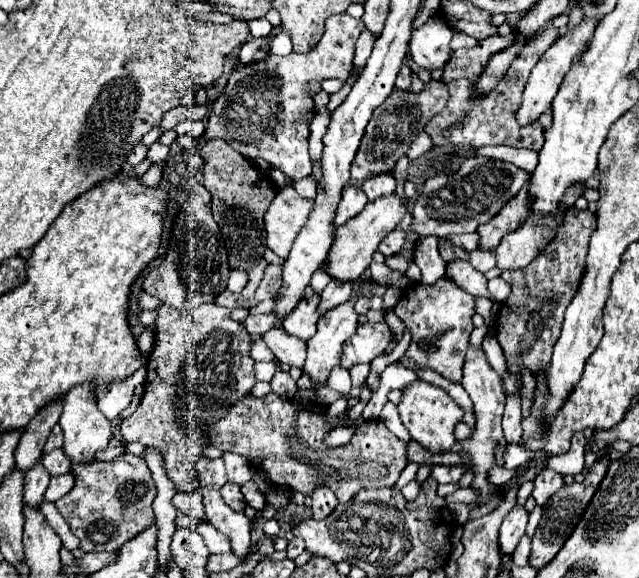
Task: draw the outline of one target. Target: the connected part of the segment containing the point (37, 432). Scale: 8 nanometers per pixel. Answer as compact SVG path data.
M54 400L50 408L42 408L42 412L38 412L38 416L34 416L34 420L30 420L30 424L24 428L24 434L16 448L16 466L22 472L32 468L40 460L46 438L54 424L58 424L60 420L62 406L64 406L62 400Z

